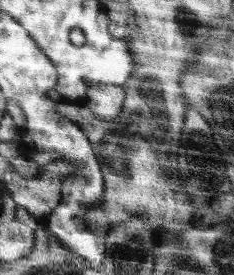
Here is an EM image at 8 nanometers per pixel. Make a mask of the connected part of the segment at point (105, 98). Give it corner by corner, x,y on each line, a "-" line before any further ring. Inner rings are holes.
95,84
88,89
85,106
97,119
109,121
117,117
117,113
121,111
126,101
123,97
127,94
123,89
122,86
111,84

